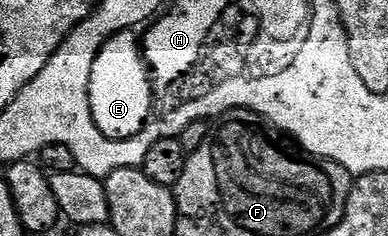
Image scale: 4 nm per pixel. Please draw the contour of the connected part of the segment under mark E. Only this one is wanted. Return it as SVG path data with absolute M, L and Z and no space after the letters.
M152 16L140 18L140 22L132 22L132 26L120 26L120 30L112 30L112 34L108 34L108 38L96 46L96 54L92 54L92 62L88 62L88 76L93 74L93 86L84 86L84 94L88 94L88 114L94 116L101 134L116 140L120 146L128 146L128 142L144 138L152 126L168 122L168 118L172 118L172 114L180 114L184 106L196 106L196 102L204 102L182 82L182 72L172 78L162 92L149 92L139 61L140 56L144 56L144 48L135 48L134 38L142 36L140 42L148 42L144 38L144 30L150 24Z

